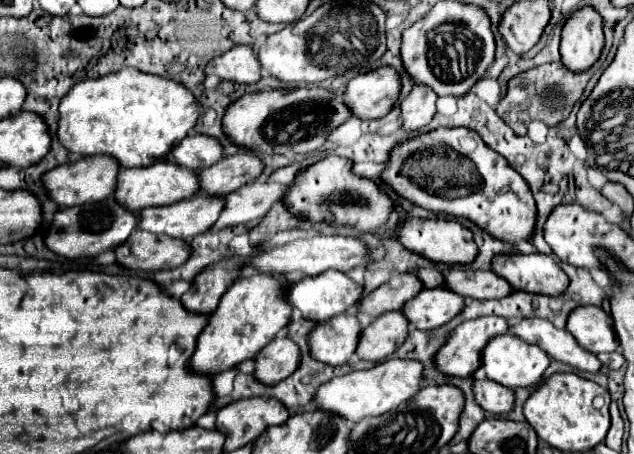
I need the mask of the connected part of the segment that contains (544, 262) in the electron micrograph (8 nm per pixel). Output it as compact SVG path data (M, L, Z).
M542 253L528 255L498 255L492 267L514 289L538 293L546 297L558 297L568 287L568 275L556 265L556 261Z

